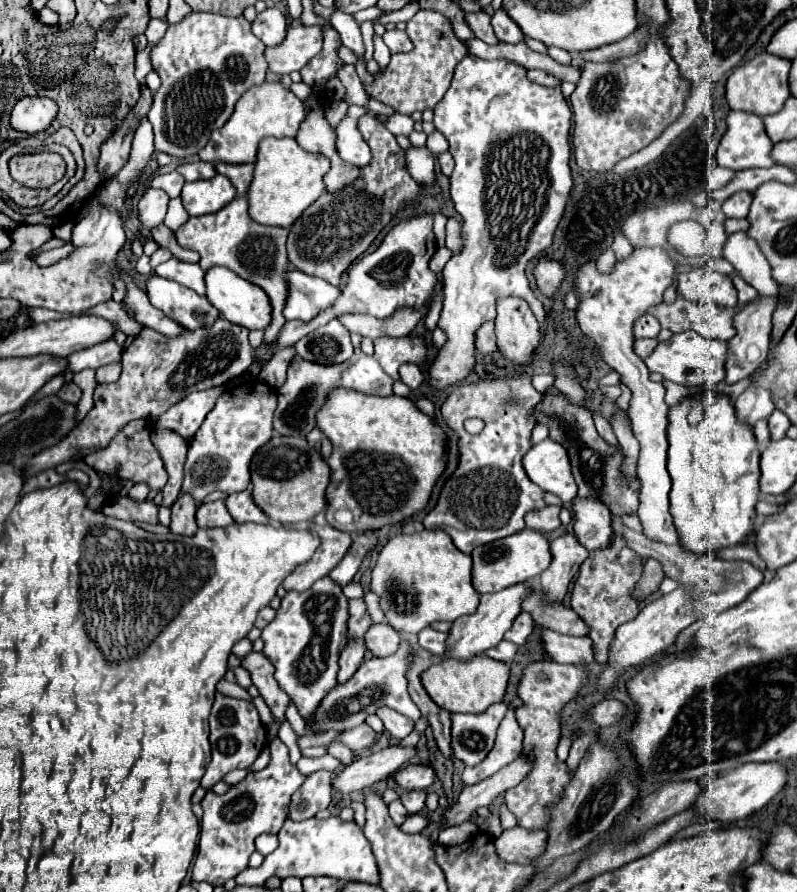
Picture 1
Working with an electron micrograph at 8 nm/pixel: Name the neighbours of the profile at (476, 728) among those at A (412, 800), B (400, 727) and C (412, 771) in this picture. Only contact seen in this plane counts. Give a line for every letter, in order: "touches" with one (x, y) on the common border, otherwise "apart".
A: apart
B: apart
C: apart

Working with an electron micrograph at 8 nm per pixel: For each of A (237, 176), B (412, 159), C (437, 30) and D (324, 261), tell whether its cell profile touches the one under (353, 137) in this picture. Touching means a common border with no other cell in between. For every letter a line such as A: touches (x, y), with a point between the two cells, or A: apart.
A: apart
B: apart
C: touches (378, 100)
D: touches (364, 140)

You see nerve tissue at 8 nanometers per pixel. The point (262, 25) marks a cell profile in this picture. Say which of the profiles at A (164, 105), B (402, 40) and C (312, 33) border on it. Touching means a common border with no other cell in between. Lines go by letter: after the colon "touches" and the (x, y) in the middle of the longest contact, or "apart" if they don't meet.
A: touches (257, 36)
B: apart
C: touches (284, 40)

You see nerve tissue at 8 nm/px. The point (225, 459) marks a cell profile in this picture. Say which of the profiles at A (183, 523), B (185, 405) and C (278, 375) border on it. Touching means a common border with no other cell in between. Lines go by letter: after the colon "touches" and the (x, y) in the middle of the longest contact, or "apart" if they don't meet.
A: touches (191, 496)
B: touches (207, 414)
C: touches (266, 384)

